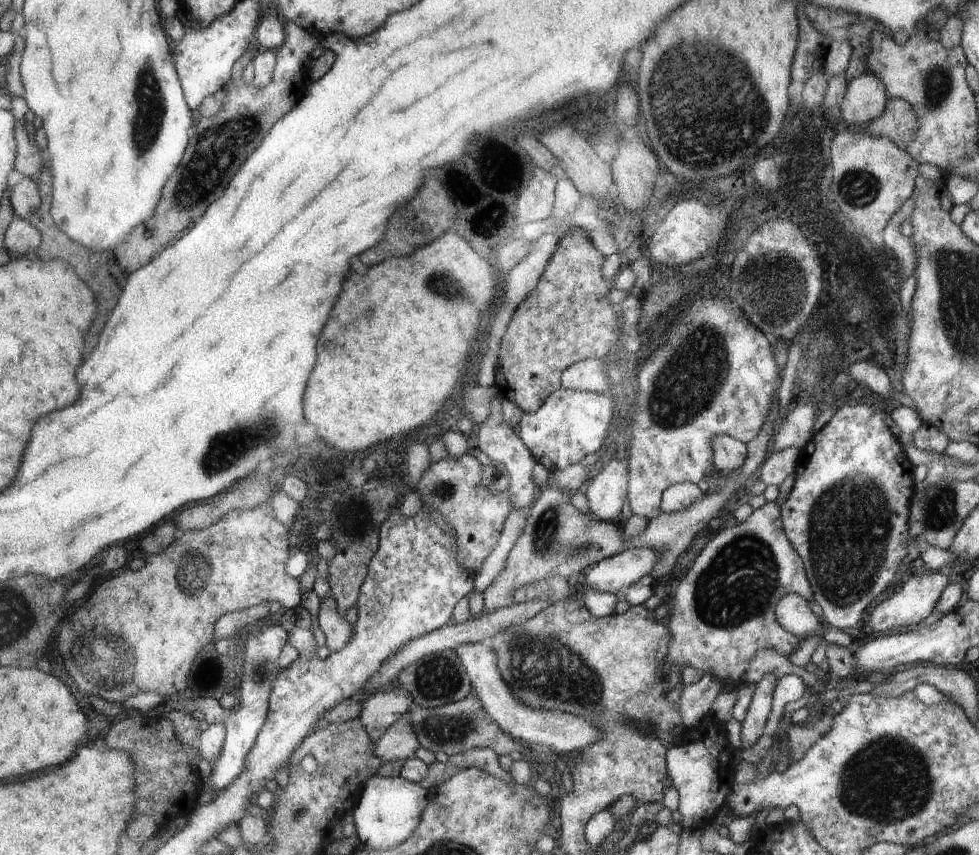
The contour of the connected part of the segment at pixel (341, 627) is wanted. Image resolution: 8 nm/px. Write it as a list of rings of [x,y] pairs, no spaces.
[[[334,596],[325,597],[320,602],[317,624],[325,636],[326,645],[334,652],[343,650],[354,636],[354,626],[339,616],[337,601]]]

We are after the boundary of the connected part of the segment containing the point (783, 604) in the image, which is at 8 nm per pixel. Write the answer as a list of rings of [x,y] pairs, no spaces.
[[[783,594],[775,604],[774,616],[783,630],[800,641],[822,631],[818,628],[823,623],[822,620],[817,620],[809,610],[807,601],[798,594]]]

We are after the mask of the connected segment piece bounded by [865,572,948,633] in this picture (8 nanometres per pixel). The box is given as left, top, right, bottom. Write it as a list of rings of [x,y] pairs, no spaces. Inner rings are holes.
[[[933,572],[931,574],[923,574],[921,576],[913,576],[907,580],[900,590],[892,596],[888,597],[878,604],[871,614],[865,617],[867,624],[871,627],[871,632],[885,632],[886,630],[892,633],[897,633],[903,630],[913,629],[921,624],[935,608],[939,596],[943,589],[948,585],[945,575]]]

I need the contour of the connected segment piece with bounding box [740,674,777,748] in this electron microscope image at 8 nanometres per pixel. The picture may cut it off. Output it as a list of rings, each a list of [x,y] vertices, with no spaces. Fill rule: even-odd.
[[[765,674],[756,682],[751,702],[740,724],[740,748],[751,748],[763,734],[763,726],[771,708],[772,692],[776,685],[773,674]]]

